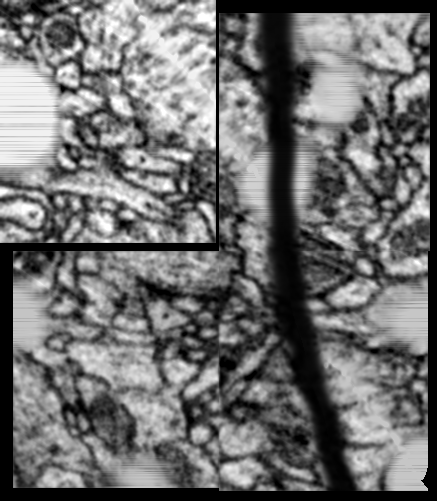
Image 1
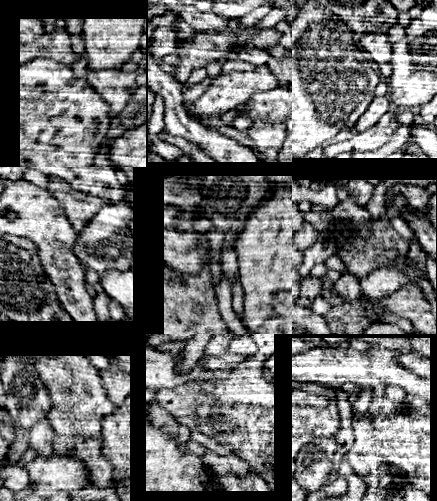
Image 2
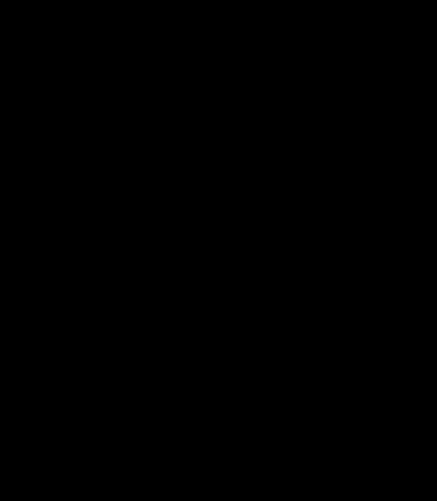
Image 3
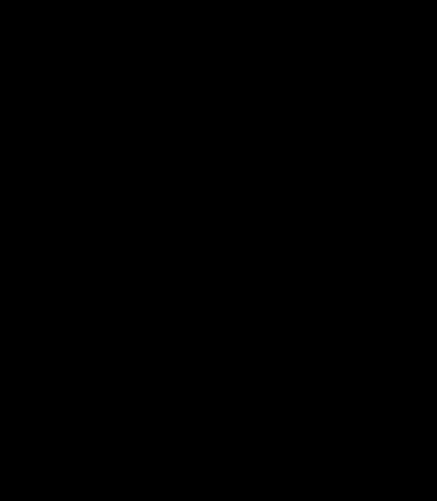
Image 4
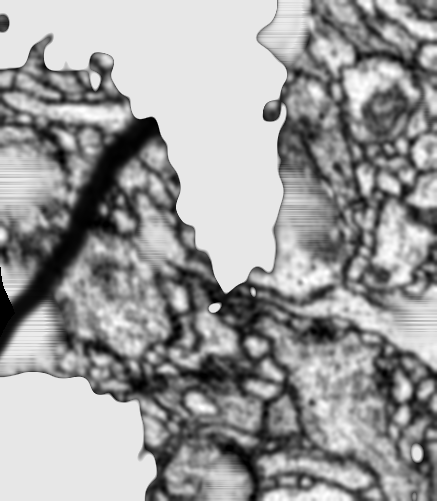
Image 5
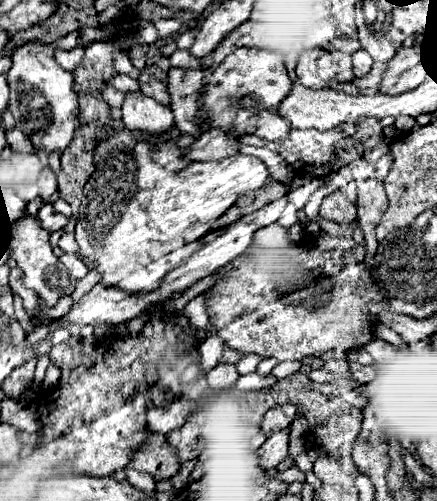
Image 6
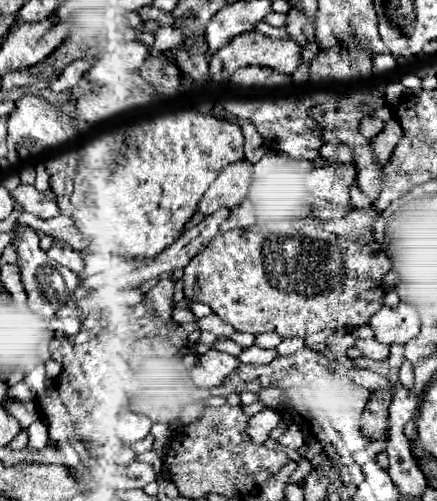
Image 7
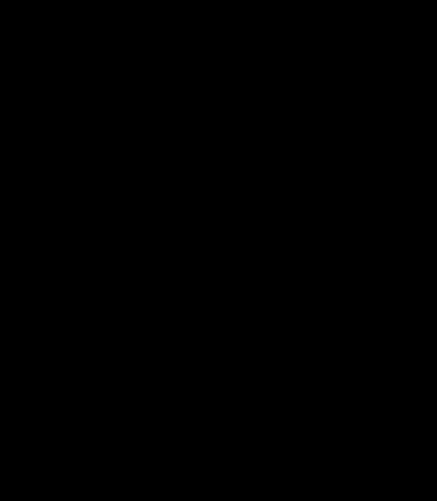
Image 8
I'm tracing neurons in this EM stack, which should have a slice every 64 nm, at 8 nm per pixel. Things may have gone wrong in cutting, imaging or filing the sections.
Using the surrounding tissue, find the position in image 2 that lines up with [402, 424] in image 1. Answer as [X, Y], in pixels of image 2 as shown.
[287, 87]

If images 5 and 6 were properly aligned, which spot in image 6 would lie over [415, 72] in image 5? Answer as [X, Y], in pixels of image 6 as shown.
[0, 55]

